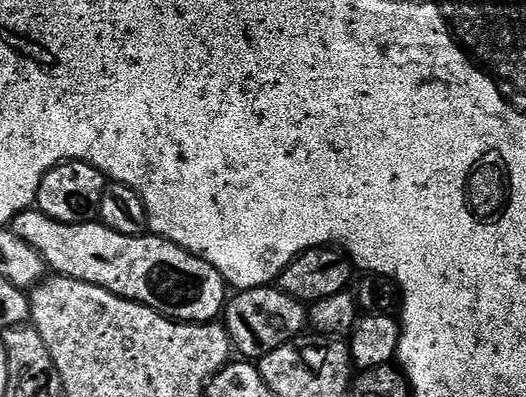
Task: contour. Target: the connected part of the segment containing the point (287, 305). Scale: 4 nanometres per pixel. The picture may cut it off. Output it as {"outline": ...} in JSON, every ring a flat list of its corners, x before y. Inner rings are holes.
{"outline":[[275,285,252,287,237,291,228,300,223,312,223,322,238,356,249,361,259,361,275,349,292,343,307,327,307,307,295,297,283,293]]}

